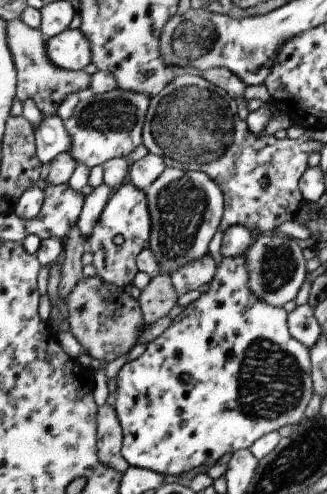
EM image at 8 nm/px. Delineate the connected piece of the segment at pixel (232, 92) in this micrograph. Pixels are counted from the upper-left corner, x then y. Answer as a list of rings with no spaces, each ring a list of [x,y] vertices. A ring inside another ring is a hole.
[[[212,67],[210,70],[200,72],[202,78],[215,87],[220,87],[225,94],[230,95],[236,101],[236,114],[240,120],[246,119],[246,101],[242,98],[244,87],[246,86],[238,77],[227,71],[227,68]]]

